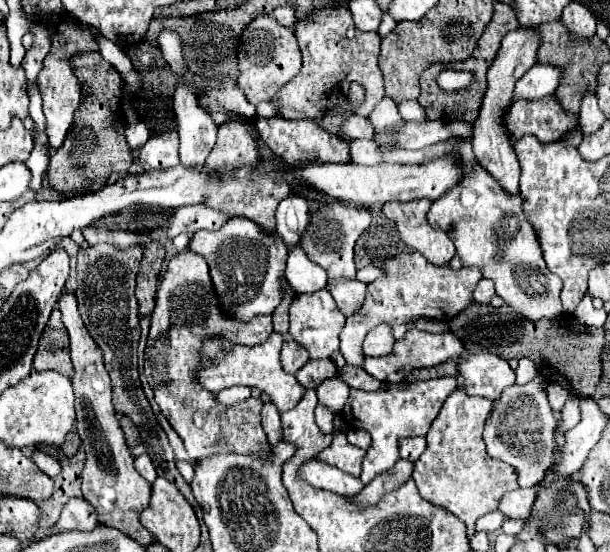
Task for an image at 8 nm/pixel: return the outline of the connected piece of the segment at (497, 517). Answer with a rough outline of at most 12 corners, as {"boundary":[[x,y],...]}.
{"boundary":[[486,513],[476,521],[476,533],[500,529],[504,515]]}

